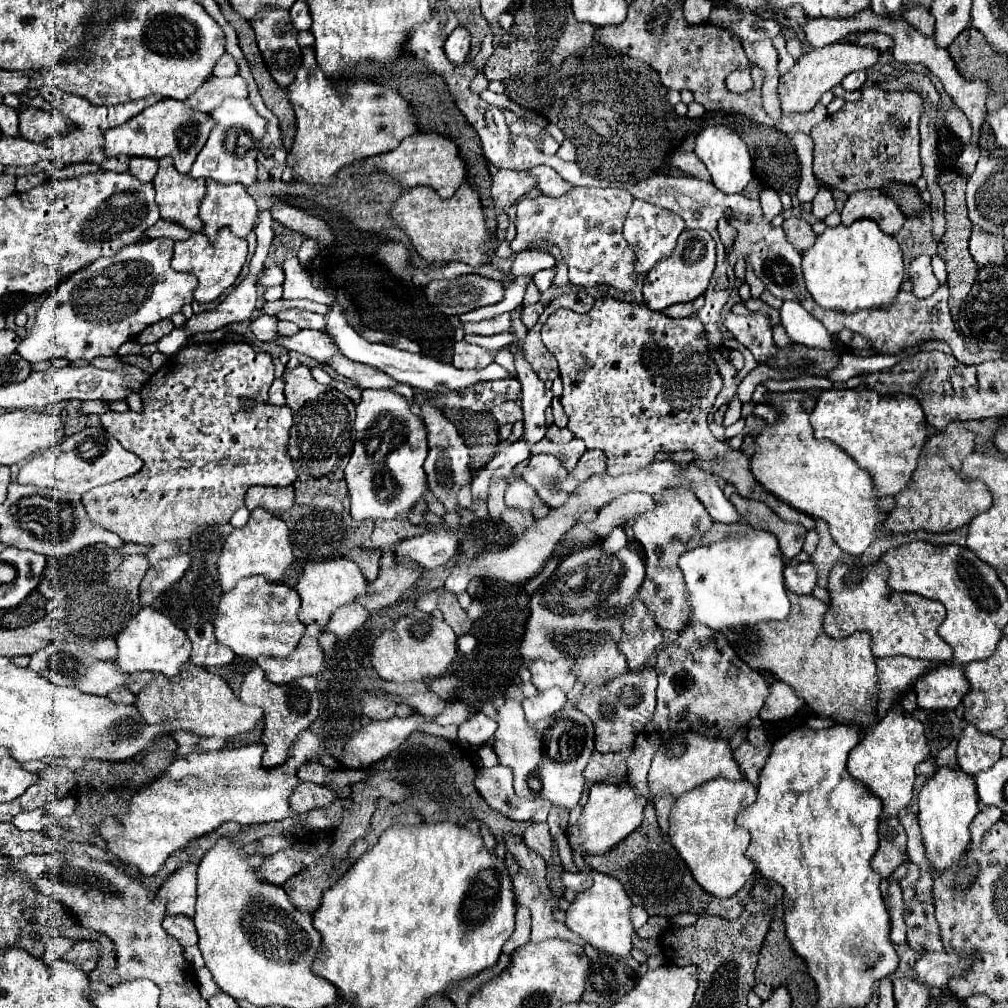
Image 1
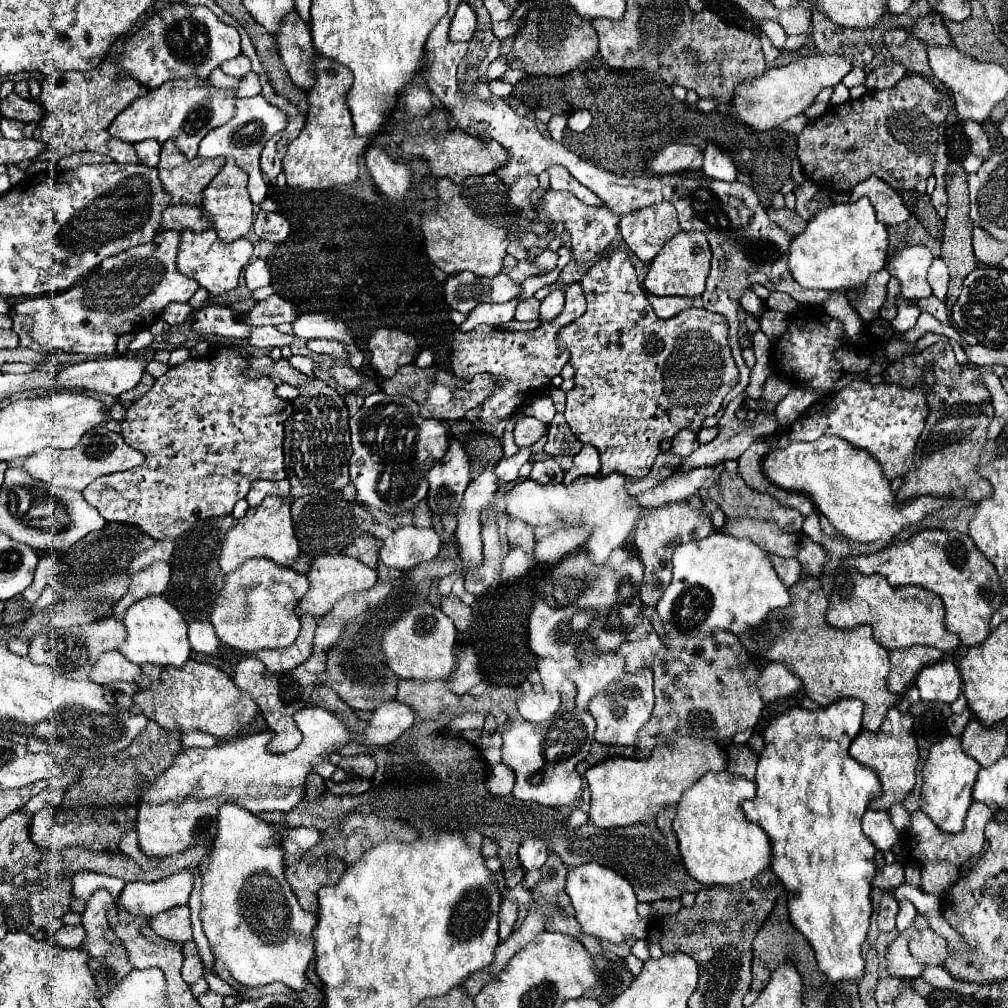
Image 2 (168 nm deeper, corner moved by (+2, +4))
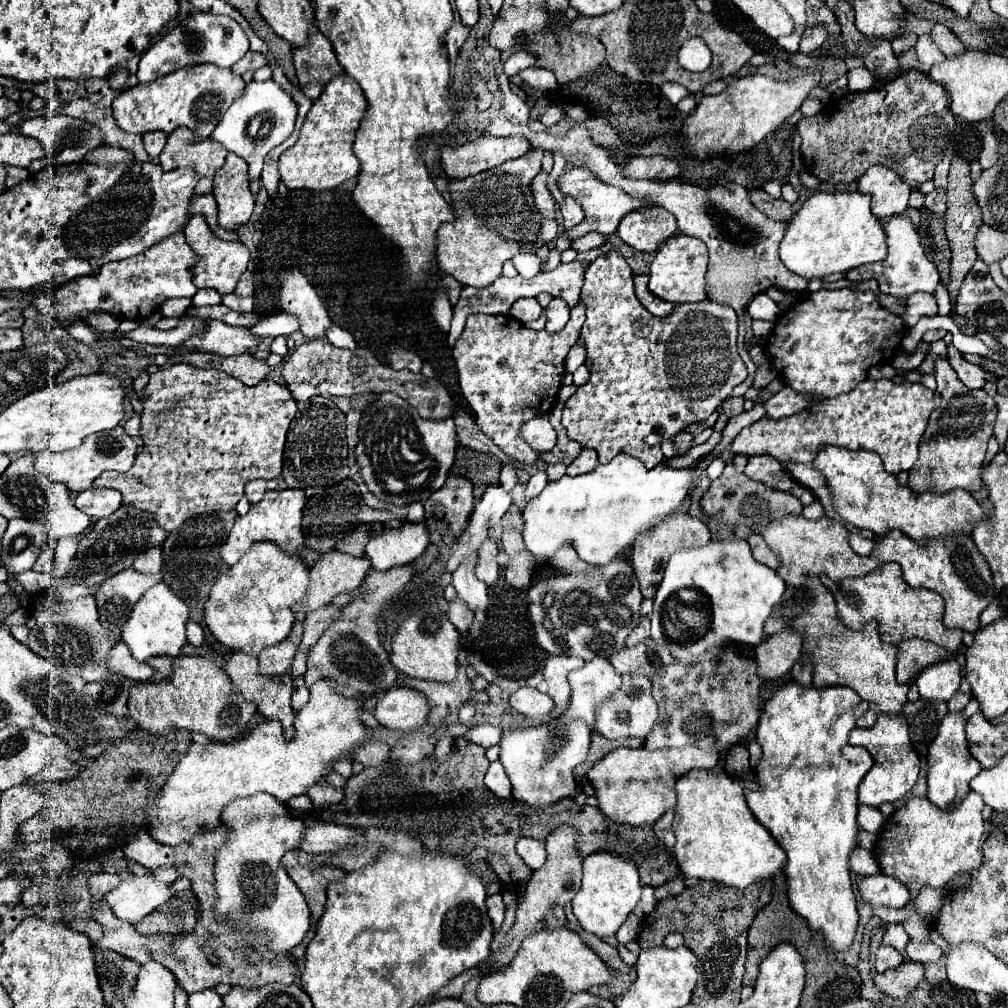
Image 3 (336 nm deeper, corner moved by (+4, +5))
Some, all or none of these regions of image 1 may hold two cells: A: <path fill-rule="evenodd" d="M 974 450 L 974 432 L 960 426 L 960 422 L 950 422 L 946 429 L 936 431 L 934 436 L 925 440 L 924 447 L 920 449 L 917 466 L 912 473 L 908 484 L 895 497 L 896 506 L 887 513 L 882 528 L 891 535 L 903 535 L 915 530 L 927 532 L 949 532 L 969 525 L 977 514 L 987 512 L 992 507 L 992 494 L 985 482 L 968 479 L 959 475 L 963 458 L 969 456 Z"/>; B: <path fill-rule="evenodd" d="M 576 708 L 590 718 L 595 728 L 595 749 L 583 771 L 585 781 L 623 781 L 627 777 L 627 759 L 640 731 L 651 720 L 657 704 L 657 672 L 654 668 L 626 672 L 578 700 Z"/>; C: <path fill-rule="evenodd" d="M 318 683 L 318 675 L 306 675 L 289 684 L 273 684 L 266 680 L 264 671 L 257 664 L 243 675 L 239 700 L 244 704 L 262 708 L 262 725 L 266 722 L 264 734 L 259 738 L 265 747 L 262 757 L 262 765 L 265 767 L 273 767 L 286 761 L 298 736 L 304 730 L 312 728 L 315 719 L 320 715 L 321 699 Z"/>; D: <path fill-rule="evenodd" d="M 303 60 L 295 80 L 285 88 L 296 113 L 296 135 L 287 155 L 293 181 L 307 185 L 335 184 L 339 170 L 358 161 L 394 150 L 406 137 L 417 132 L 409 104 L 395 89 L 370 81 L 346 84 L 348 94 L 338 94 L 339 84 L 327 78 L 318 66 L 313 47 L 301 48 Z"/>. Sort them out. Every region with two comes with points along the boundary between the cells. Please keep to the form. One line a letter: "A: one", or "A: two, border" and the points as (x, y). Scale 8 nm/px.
A: one
B: two, border (630, 747), (623, 747), (618, 751), (606, 753), (595, 750)
C: one
D: one

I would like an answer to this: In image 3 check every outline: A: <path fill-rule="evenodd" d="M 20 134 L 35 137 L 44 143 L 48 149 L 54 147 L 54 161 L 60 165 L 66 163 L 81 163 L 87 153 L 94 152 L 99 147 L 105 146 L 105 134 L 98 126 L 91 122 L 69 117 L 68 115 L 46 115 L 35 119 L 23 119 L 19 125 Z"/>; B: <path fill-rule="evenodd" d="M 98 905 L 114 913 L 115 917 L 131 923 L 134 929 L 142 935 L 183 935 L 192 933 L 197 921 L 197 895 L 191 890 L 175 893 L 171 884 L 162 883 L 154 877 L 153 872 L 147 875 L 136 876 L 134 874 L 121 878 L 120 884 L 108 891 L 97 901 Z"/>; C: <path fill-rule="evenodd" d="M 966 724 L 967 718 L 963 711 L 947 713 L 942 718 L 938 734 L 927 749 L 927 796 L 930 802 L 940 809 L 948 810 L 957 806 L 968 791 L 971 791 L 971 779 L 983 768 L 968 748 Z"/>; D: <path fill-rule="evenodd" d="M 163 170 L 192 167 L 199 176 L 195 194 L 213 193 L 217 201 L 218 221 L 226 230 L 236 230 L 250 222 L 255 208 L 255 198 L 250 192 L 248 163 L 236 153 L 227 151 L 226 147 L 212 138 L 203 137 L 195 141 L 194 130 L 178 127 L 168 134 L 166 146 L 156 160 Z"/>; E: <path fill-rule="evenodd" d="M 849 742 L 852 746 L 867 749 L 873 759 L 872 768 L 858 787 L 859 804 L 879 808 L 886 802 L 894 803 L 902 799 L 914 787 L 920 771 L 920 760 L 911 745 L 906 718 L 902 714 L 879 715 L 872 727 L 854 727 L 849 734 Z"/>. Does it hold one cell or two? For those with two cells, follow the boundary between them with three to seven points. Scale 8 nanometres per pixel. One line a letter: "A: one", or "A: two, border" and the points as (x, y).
A: one
B: two, border (175, 894), (153, 911), (148, 912), (134, 925)
C: one
D: two, border (228, 151), (223, 164), (214, 174), (211, 192)
E: one

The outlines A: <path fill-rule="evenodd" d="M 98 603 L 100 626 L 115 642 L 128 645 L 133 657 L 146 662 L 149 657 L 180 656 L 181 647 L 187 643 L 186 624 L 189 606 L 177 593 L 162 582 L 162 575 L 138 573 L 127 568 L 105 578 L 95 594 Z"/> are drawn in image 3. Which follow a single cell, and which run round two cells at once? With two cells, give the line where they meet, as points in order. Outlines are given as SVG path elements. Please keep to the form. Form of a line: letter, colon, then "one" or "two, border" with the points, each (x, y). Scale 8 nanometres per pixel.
A: two, border (161, 582), (151, 586), (133, 605), (128, 618), (120, 628), (123, 641)

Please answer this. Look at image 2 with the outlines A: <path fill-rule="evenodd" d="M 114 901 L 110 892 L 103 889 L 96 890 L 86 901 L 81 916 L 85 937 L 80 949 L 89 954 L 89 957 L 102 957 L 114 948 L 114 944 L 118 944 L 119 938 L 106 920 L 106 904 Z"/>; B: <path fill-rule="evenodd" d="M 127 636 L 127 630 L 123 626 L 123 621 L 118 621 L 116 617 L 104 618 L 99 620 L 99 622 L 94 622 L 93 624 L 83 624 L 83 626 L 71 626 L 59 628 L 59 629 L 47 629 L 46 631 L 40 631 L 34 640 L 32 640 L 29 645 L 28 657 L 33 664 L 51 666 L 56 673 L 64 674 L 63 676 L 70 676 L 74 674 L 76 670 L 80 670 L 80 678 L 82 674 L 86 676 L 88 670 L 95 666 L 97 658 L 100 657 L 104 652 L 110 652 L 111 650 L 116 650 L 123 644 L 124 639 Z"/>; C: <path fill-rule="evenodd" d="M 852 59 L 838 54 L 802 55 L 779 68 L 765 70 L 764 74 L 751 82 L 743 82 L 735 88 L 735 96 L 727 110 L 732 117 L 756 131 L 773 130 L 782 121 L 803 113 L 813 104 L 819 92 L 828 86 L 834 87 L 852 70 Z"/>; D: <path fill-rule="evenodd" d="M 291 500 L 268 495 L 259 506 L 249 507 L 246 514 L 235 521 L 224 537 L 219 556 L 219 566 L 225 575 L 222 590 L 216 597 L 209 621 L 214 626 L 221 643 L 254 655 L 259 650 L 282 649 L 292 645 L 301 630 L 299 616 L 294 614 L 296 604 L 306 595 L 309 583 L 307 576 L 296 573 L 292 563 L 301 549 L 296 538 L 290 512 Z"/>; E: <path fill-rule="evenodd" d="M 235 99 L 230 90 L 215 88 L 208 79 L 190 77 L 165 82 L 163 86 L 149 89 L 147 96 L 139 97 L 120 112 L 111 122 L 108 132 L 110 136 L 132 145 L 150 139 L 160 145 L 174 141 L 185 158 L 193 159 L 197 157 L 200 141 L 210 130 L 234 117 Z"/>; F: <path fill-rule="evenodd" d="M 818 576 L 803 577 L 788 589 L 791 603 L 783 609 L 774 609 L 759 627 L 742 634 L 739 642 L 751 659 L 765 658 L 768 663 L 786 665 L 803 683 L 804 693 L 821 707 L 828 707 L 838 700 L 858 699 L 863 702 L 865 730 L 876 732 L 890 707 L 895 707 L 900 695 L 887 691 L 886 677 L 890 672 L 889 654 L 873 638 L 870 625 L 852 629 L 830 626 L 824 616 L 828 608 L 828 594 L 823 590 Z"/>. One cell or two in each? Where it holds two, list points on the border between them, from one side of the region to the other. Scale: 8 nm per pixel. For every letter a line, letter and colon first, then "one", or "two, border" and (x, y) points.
A: one
B: one
C: one
D: two, border (290, 567), (278, 565), (272, 559), (256, 557), (247, 559), (236, 569), (224, 574)
E: one
F: one

